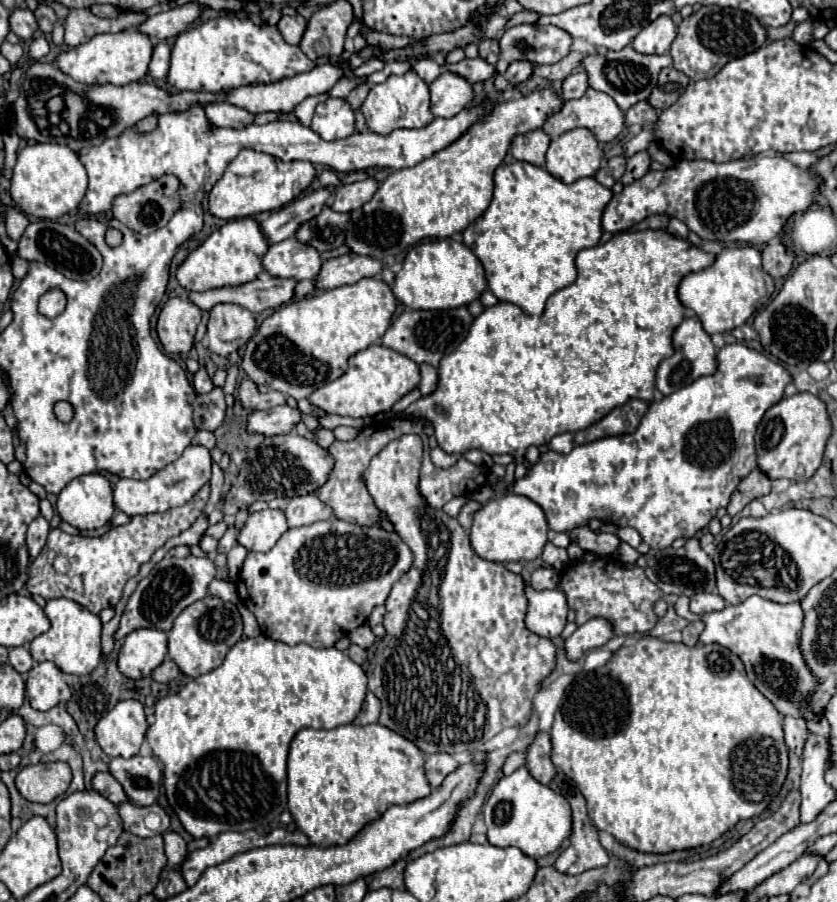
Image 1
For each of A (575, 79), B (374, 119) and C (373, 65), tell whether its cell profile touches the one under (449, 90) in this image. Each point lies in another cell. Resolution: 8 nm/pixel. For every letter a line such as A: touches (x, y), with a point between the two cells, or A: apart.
A: apart
B: touches (429, 102)
C: apart

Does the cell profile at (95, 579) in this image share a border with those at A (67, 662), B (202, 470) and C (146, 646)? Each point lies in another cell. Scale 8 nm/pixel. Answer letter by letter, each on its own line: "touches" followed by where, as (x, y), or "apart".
A: touches (76, 603)
B: touches (174, 506)
C: apart

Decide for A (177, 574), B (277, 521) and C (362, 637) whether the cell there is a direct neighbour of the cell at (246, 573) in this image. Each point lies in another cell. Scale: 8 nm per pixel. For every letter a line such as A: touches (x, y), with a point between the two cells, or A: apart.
A: apart
B: touches (272, 546)
C: touches (356, 628)

